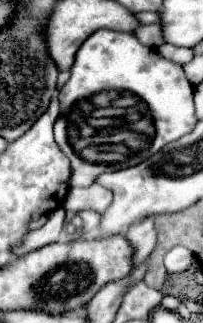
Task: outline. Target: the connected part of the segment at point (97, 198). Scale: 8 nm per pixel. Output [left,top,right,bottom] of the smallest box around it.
[64,184,112,214]

